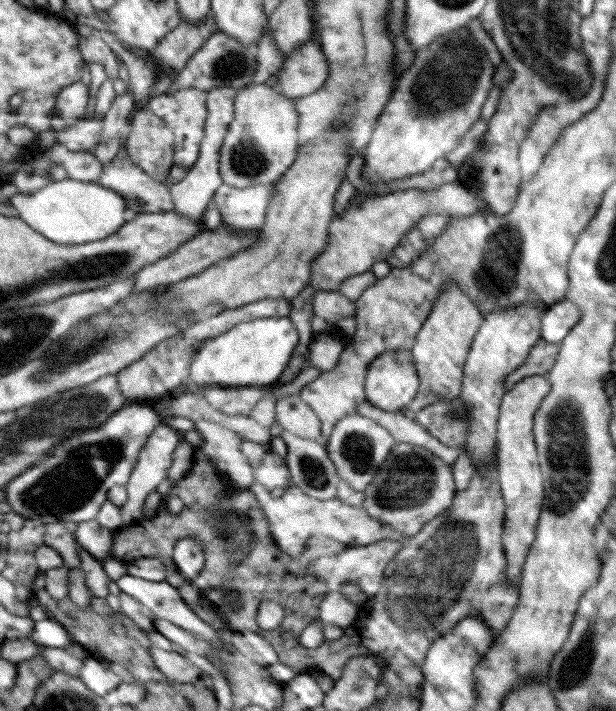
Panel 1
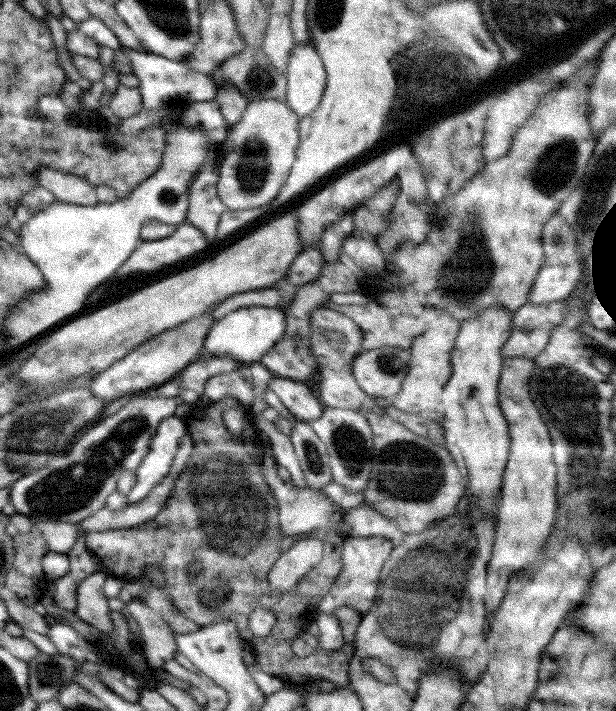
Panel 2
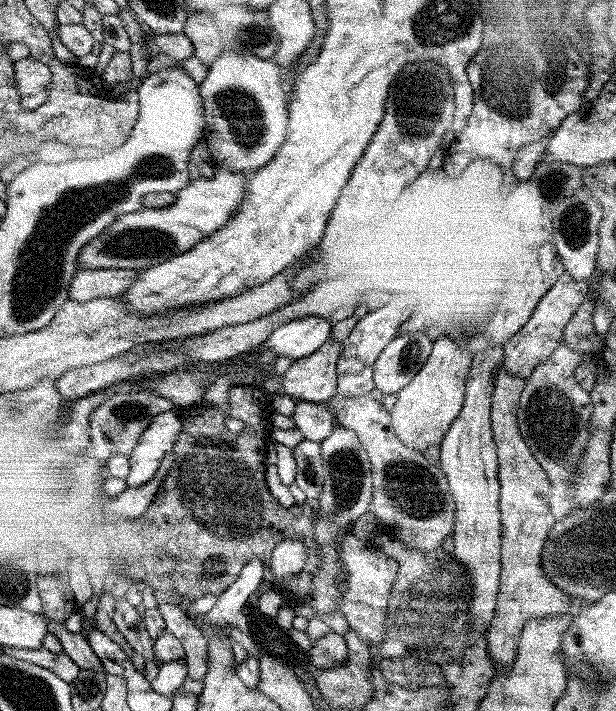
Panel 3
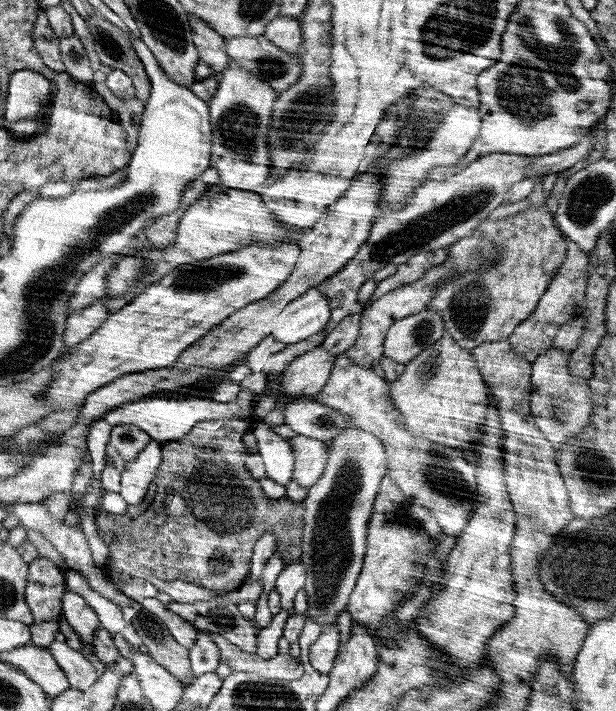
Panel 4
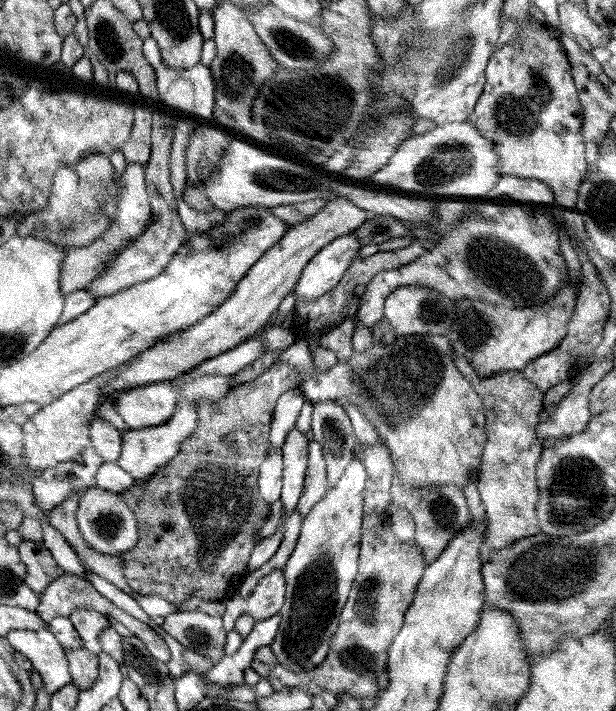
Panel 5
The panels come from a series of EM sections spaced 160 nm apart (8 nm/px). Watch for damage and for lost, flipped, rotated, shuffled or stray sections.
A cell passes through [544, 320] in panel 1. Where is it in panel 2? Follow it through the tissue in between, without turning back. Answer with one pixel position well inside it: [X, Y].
[562, 270]

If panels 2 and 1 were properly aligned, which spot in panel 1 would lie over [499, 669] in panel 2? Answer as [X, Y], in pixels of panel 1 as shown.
[511, 680]

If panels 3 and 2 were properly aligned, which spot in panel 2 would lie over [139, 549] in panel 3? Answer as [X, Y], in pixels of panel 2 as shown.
[129, 554]

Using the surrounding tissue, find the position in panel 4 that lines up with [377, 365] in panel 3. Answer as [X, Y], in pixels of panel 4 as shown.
[382, 351]

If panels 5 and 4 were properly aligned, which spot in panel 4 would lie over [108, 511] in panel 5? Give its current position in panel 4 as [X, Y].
[114, 532]

